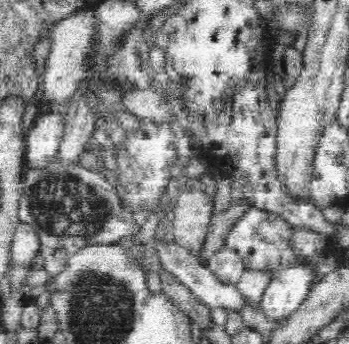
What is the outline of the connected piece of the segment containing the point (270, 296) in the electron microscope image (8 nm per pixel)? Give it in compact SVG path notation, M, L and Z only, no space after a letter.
M291 269L277 273L263 292L259 308L265 318L281 321L289 317L307 298L315 275Z

